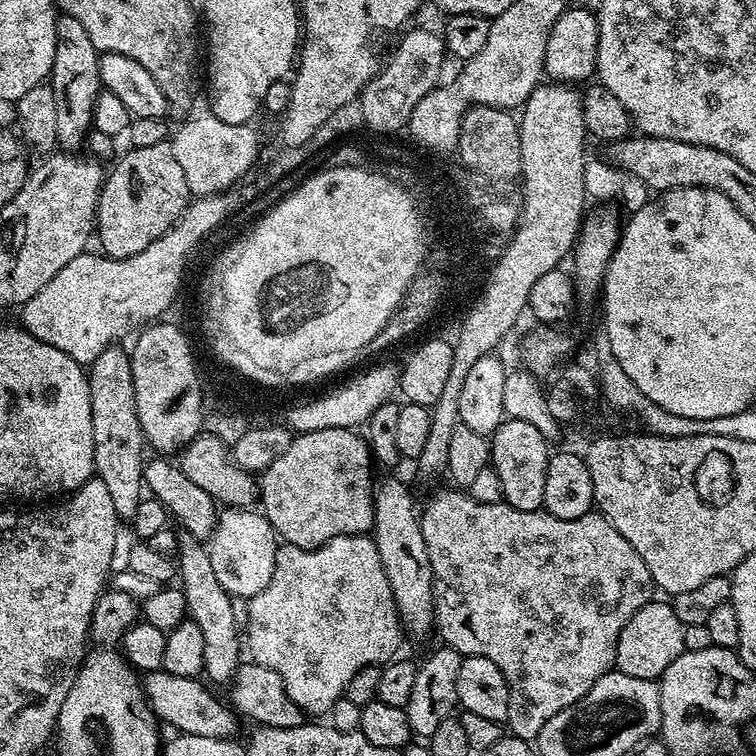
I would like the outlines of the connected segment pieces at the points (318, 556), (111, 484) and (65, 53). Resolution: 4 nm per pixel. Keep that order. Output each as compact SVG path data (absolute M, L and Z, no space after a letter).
M368 534L363 536L336 536L320 548L299 548L293 544L281 543L276 550L273 577L270 578L269 585L261 593L249 599L246 606L248 606L247 655L249 652L252 655L249 657L255 663L274 670L274 674L278 674L278 678L282 678L286 694L299 706L301 712L312 718L323 717L320 716L323 712L330 711L339 700L342 700L350 678L354 678L354 674L358 674L358 670L383 666L399 653L396 651L400 648L400 636L402 637L400 615L396 613L396 603L392 597L390 582L386 578L386 570L382 570L382 562L378 558L376 543L372 541L371 535Z
M120 346L102 350L98 358L87 369L90 386L91 421L94 426L95 479L106 482L110 499L121 521L131 522L134 510L142 499L144 465L146 463L146 441L144 431L138 422L134 406L134 374L130 370L131 355Z
M68 13L59 15L55 24L54 62L48 83L57 103L57 147L65 153L79 151L92 128L94 102L102 91L98 62L100 55L82 22Z

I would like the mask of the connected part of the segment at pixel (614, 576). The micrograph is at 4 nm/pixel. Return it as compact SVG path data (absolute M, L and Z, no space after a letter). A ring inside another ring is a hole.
M460 490L452 492L436 492L428 500L428 505L423 505L419 513L422 542L426 544L426 554L432 571L432 605L436 608L434 621L435 631L440 631L440 636L445 645L459 652L461 657L477 656L478 658L490 658L498 670L502 670L502 678L506 678L506 686L510 694L508 703L508 719L506 728L509 733L523 740L532 742L539 736L542 726L554 718L562 710L566 710L574 702L578 702L594 686L598 678L602 678L607 672L613 671L616 663L616 647L618 638L622 634L622 626L634 618L634 614L647 604L654 596L654 585L650 574L646 570L646 562L638 558L638 550L614 530L614 526L608 519L601 516L599 511L588 512L582 518L573 520L559 520L549 512L523 512L514 510L503 502L494 504L479 504L477 500Z

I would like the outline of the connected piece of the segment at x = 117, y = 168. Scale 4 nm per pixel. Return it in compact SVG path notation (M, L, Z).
M171 143L141 149L129 147L127 151L124 157L120 156L111 165L112 173L109 171L103 177L96 206L95 227L98 236L100 232L99 251L111 260L130 258L146 250L150 242L160 240L162 234L176 225L190 203L186 174L182 174L182 165L178 158L174 158Z

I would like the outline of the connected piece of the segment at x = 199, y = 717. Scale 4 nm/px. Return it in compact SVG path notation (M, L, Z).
M166 671L149 672L142 680L142 696L146 701L147 707L150 709L153 717L165 720L170 727L176 728L177 733L186 736L197 736L198 738L212 738L218 740L227 740L236 735L237 715L225 704L220 702L219 698L212 692L204 689L205 681L200 678L177 678L174 674Z

